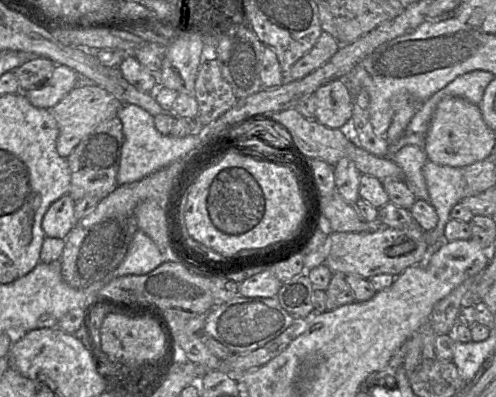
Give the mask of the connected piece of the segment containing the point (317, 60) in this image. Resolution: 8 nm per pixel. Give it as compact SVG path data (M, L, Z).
M322 31L315 45L302 56L288 72L283 73L283 83L299 80L327 63L339 50L339 42Z

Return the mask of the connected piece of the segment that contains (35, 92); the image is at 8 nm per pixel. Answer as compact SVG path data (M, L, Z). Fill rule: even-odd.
M55 65L49 79L40 87L21 91L37 108L51 109L79 84L79 75L65 65Z

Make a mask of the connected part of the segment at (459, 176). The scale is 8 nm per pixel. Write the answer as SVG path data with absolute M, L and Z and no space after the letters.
M428 160L423 166L422 172L429 193L429 202L438 215L436 227L425 232L429 248L439 239L443 239L443 243L451 242L447 241L444 235L445 226L451 219L451 209L462 199L477 193L469 187L462 168L438 165Z

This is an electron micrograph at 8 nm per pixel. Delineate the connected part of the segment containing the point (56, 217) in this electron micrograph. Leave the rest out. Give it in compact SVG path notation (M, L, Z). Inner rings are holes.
M65 194L49 206L42 219L42 228L47 237L67 238L76 225L75 204L76 201Z

